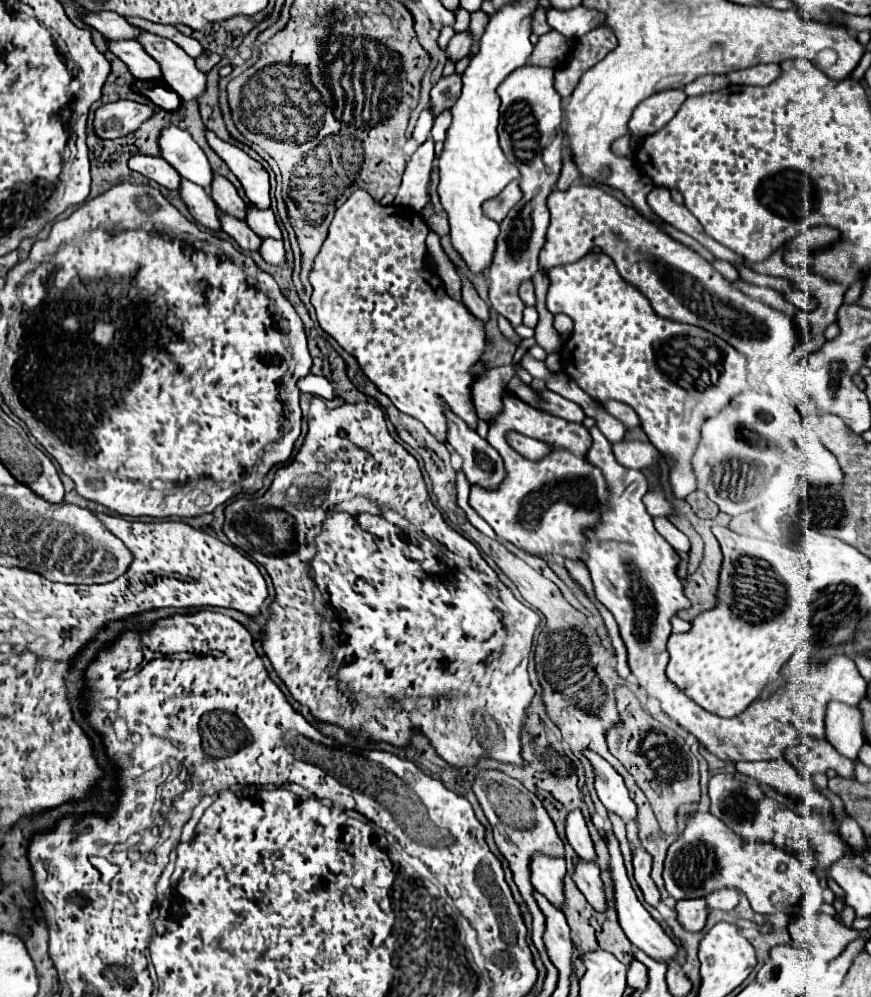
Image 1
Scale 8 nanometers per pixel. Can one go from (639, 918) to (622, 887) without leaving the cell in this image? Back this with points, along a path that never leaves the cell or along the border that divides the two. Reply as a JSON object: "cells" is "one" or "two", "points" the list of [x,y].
{"cells":"one","points":[[629,903]]}

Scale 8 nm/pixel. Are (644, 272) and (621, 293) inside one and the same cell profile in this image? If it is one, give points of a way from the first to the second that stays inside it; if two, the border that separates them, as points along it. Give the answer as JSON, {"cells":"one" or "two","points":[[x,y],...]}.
{"cells":"two","points":[[602,252],[612,258],[620,276],[648,298],[650,306],[652,306],[654,312],[661,319],[665,318],[667,321],[698,326],[701,329]]}

